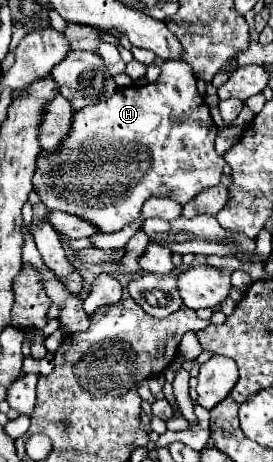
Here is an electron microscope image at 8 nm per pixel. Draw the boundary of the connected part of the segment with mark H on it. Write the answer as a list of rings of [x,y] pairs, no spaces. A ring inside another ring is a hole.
[[[164,61],[162,73],[154,83],[118,89],[108,101],[76,111],[64,145],[52,153],[52,157],[36,163],[36,173],[32,179],[34,191],[50,211],[64,211],[84,217],[102,233],[114,233],[140,217],[140,209],[148,197],[170,197],[184,205],[202,189],[216,187],[226,165],[226,161],[214,151],[216,133],[218,127],[196,89],[192,67],[184,61]]]

